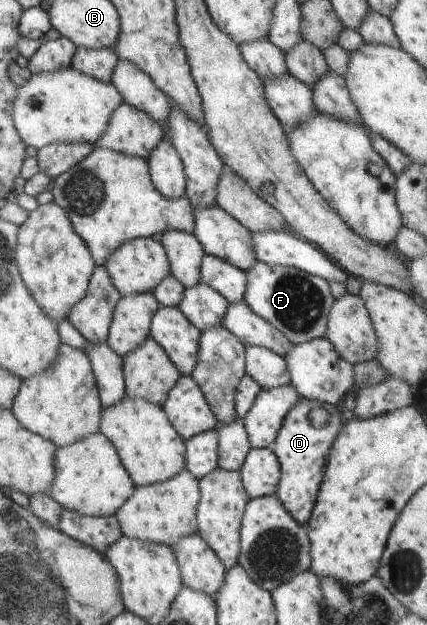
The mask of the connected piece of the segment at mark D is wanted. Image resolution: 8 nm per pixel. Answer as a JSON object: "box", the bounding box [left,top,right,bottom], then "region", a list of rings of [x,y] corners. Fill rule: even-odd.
{"box":[272,397,343,526],"region":[[[300,397],[298,403],[288,411],[282,423],[282,427],[276,437],[275,445],[272,447],[274,455],[278,458],[281,473],[276,495],[288,513],[303,526],[309,521],[322,478],[327,464],[327,455],[342,427],[343,419],[335,405],[322,403],[316,400],[307,400]],[[325,408],[330,415],[328,423],[324,427],[314,427],[308,419],[308,413],[312,409]]]}

